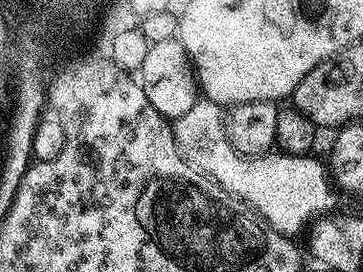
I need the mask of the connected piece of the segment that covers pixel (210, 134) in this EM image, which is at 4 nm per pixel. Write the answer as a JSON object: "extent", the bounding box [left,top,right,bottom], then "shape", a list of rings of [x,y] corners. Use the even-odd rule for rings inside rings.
{"extent":[173,99,334,238],"shape":[[[200,99],[184,115],[180,115],[173,122],[174,138],[178,144],[178,150],[182,152],[186,162],[196,167],[204,175],[216,179],[220,187],[224,187],[235,199],[241,199],[262,218],[269,228],[283,233],[285,237],[297,238],[297,233],[307,228],[315,219],[329,214],[334,205],[334,193],[330,190],[331,178],[328,176],[328,169],[322,165],[313,155],[295,155],[283,151],[271,151],[262,153],[258,157],[246,157],[237,153],[228,143],[226,134],[226,123],[224,120],[223,106],[214,101]]]}

